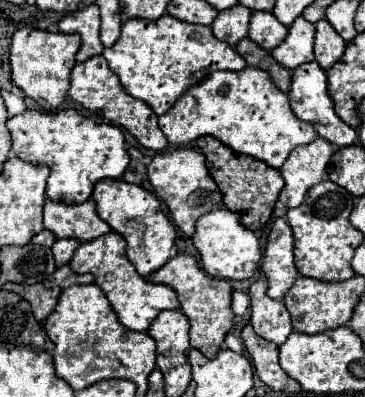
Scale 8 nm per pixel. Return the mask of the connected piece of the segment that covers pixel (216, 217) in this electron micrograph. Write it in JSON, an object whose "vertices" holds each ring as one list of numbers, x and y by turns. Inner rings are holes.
{"vertices":[[217,209,217,211,209,211,209,215,203,215,195,223,195,235,191,239,195,249,199,251,203,271,209,273,211,277,221,277,229,281,249,279,259,269,259,261,261,261,259,239,251,229,243,227,237,217,239,215,229,209]]}

